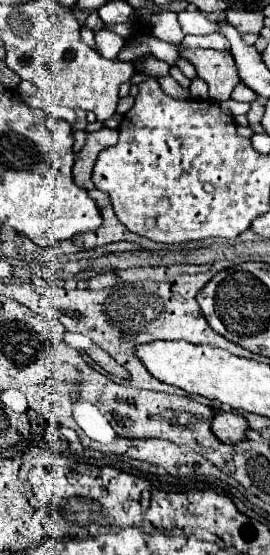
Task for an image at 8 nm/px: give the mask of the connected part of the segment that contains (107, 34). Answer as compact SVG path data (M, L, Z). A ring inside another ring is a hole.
M103 28L101 32L95 34L95 42L97 42L99 54L105 58L115 58L119 54L119 50L125 46L125 40L107 28Z

